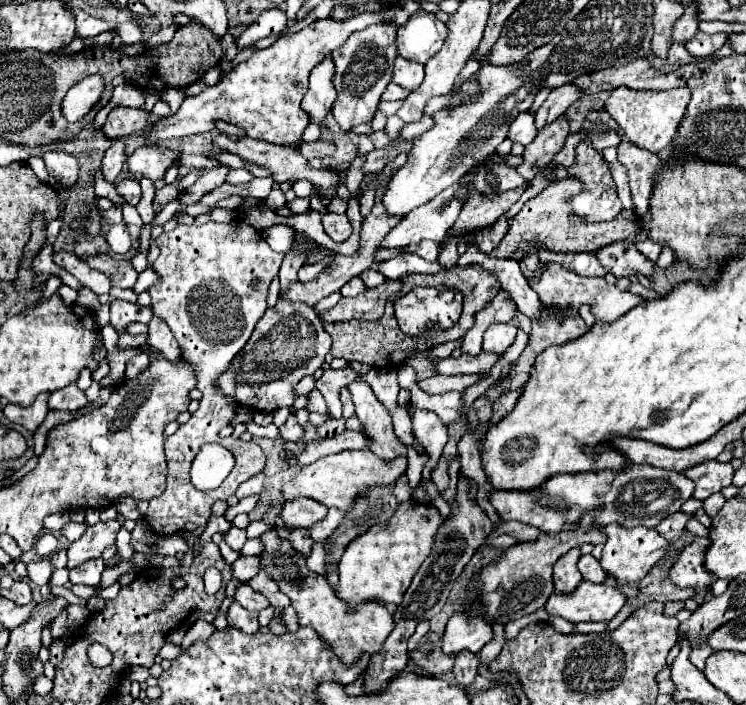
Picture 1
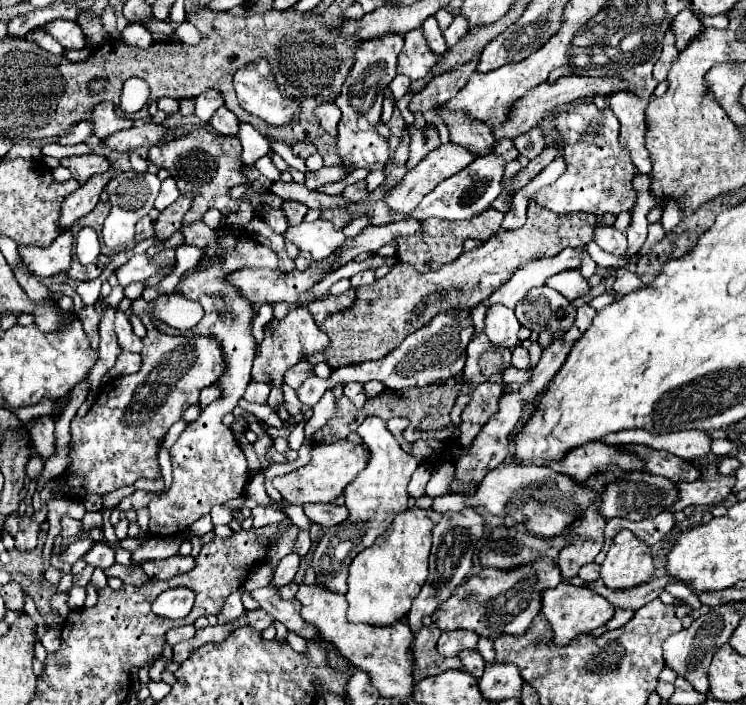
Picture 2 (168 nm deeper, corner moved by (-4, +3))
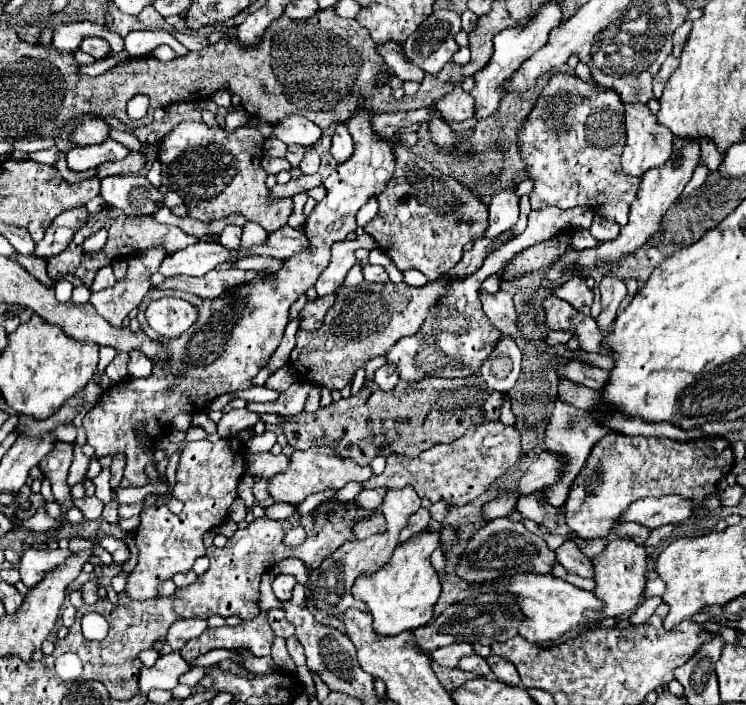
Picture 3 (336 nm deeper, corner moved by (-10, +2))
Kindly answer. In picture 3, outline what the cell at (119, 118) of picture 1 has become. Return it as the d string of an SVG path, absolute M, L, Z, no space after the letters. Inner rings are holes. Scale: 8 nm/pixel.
M94 118L94 120L82 120L70 134L70 142L76 144L76 146L90 146L90 144L100 144L108 138L110 134L110 126L100 120L100 118Z

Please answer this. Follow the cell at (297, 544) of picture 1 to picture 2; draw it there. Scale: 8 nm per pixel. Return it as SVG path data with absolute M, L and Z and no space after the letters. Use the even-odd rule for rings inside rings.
M290 553L290 555L282 557L280 563L278 563L278 567L276 567L274 579L272 579L274 585L282 587L282 585L290 583L292 577L296 575L296 571L298 571L298 565L300 565L300 555L298 553Z

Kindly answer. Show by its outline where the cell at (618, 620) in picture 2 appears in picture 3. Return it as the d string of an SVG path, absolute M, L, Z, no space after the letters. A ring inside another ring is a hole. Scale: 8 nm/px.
M650 596L650 598L644 598L639 606L630 614L630 624L637 626L644 624L652 614L654 614L656 608L662 603L660 596Z

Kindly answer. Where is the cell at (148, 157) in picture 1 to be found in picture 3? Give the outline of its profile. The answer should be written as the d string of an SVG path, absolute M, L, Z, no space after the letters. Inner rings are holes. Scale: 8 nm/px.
M180 122L174 130L170 130L162 144L160 144L160 164L162 164L162 182L168 190L178 192L184 198L184 204L188 208L188 216L212 222L230 214L240 214L250 222L260 224L266 232L274 230L270 226L282 228L286 224L288 214L292 214L294 204L290 198L284 200L270 200L268 188L264 184L266 172L260 166L260 160L264 156L264 136L256 126L242 126L234 132L224 132L218 126L208 126L204 122Z

